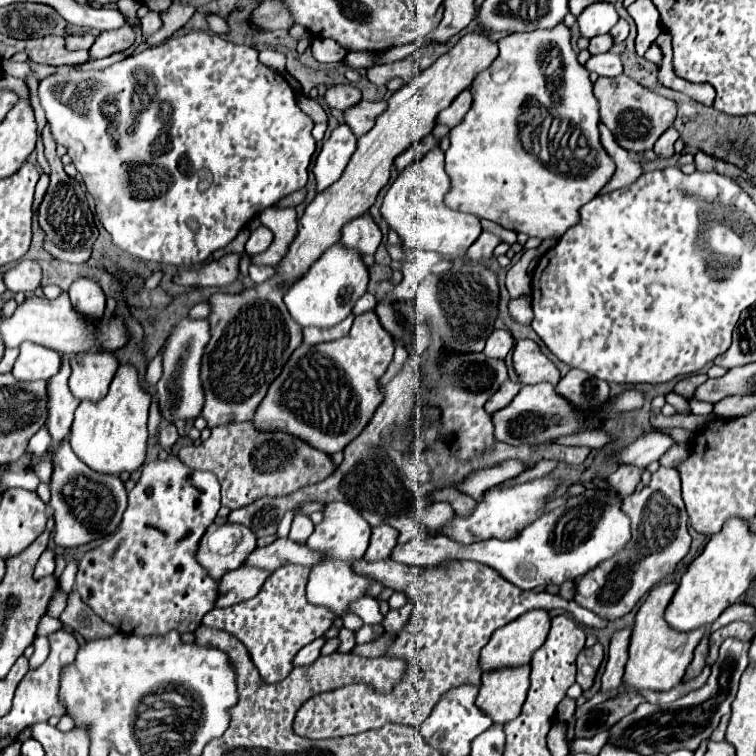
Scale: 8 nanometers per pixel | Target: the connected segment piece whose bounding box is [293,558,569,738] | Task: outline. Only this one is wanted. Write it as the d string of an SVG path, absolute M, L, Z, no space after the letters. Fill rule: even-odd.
M393 560L353 563L355 572L383 582L387 588L405 592L411 602L417 602L413 620L397 634L389 656L399 656L409 662L407 676L389 692L375 694L371 686L343 686L309 699L298 710L293 728L295 734L307 738L339 738L381 728L383 722L403 722L421 726L441 694L447 690L473 682L479 684L479 650L489 642L491 634L507 622L535 608L567 608L569 602L557 594L521 590L507 582L497 570L471 560L451 560L445 566L413 568Z

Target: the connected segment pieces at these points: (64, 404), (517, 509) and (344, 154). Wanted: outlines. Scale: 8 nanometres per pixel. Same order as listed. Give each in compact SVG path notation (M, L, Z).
M61 354L63 364L59 374L55 378L47 380L47 428L53 436L53 442L61 442L69 436L69 428L73 422L73 412L79 406L79 400L75 400L69 392L69 376L71 376L71 364L67 354Z
M543 476L513 488L491 488L485 492L483 502L477 502L477 508L469 518L455 516L455 520L441 532L463 544L471 544L487 538L515 538L527 524L539 518L539 510L545 506L545 496L551 494L555 488L557 488L557 480L553 480L551 476Z
M341 124L339 128L335 128L329 140L323 142L321 152L315 160L315 168L313 168L319 192L331 186L343 174L351 154L355 152L355 142L357 138L349 130L347 124Z

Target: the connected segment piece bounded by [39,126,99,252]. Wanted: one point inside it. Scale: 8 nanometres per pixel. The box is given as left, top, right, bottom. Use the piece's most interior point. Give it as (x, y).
(64, 215)

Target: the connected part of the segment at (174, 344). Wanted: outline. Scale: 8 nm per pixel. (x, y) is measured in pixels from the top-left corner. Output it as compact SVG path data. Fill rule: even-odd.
M181 320L167 342L167 348L163 352L163 376L157 384L157 398L161 414L167 422L173 422L175 418L187 420L197 418L203 408L203 388L199 380L199 364L203 356L203 348L209 342L209 322L207 320Z

